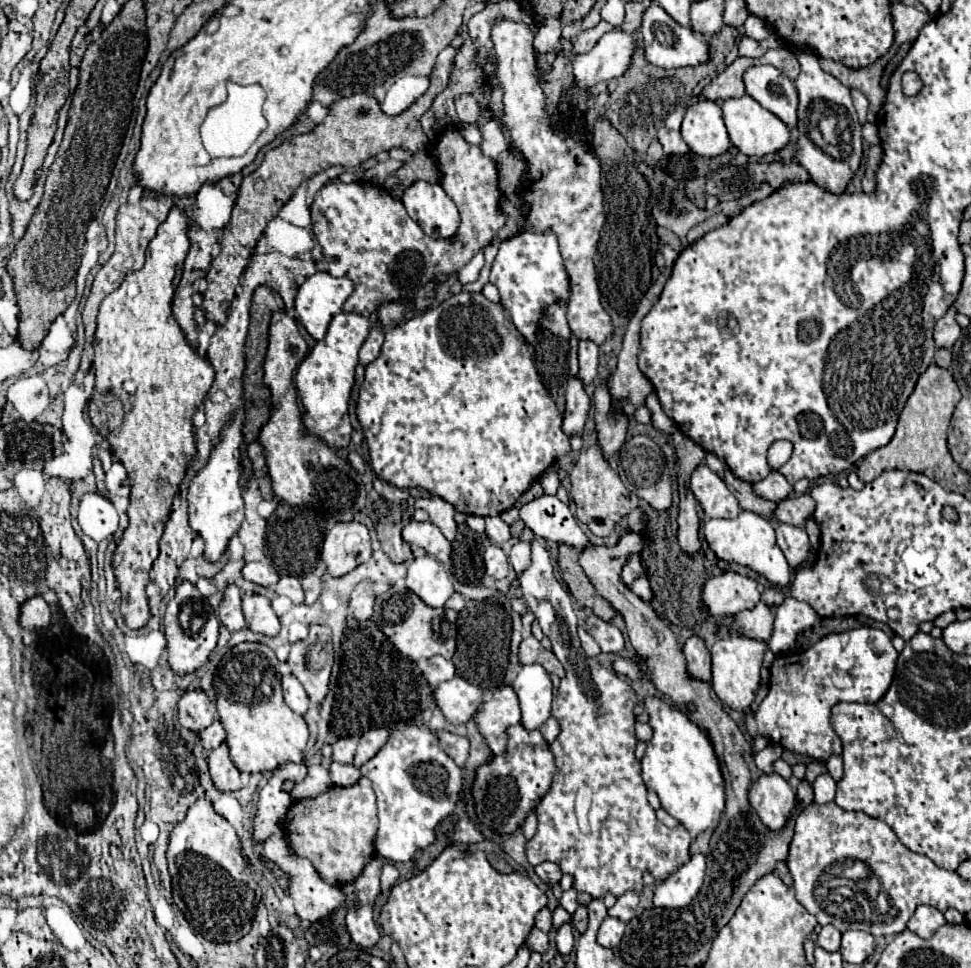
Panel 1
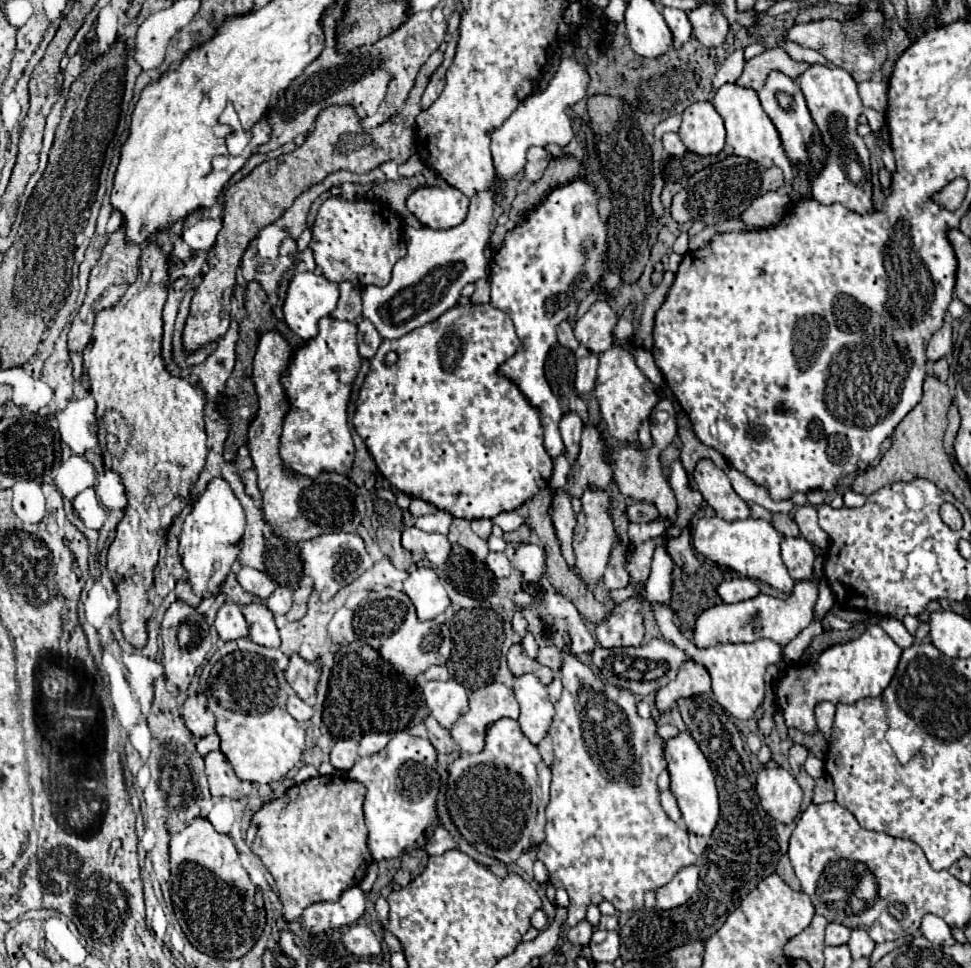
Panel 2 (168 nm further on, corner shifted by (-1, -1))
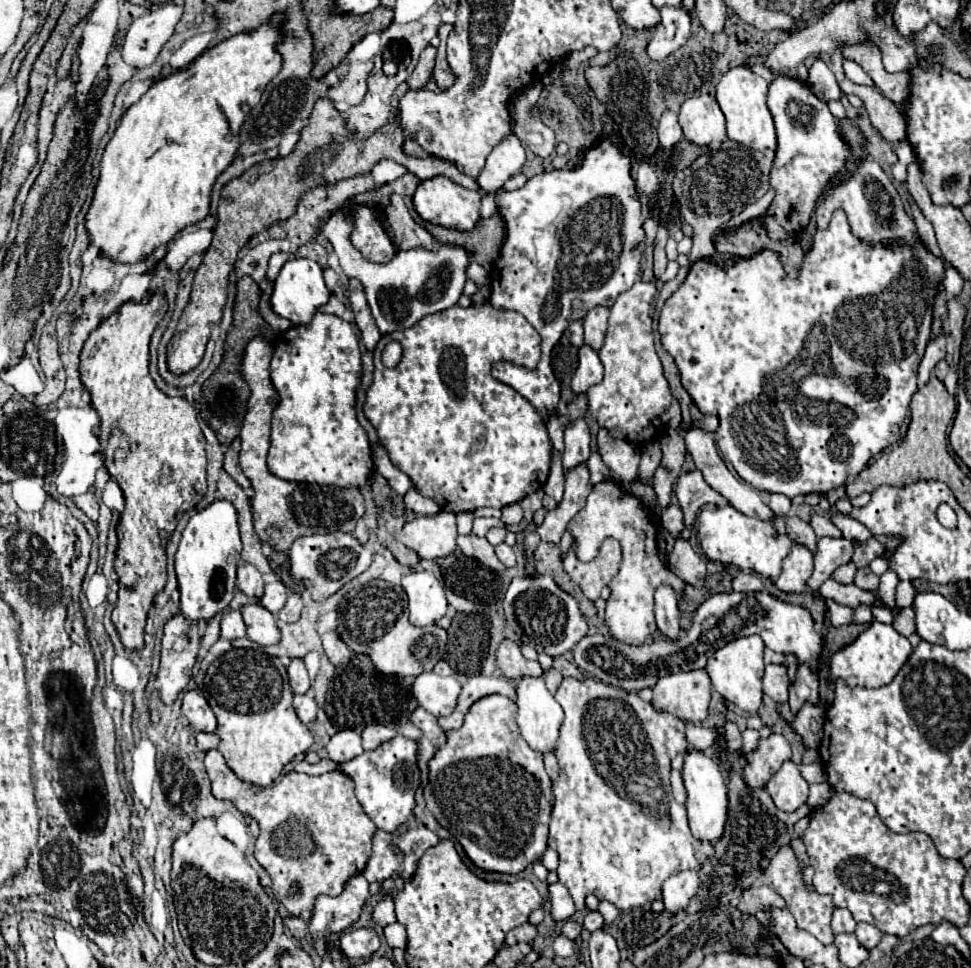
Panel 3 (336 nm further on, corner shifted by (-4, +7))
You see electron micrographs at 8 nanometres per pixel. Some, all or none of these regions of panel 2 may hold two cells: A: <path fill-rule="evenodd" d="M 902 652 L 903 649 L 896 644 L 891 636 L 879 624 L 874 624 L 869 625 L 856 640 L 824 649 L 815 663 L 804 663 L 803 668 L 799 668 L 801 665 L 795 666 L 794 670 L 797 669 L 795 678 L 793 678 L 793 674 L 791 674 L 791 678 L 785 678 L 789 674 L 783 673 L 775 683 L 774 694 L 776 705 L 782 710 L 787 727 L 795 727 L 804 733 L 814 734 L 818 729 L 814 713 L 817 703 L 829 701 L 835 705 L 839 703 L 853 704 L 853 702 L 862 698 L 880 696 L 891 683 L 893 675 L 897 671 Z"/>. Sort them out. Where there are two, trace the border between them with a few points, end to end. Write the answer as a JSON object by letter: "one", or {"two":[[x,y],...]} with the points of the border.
{"A":"one"}

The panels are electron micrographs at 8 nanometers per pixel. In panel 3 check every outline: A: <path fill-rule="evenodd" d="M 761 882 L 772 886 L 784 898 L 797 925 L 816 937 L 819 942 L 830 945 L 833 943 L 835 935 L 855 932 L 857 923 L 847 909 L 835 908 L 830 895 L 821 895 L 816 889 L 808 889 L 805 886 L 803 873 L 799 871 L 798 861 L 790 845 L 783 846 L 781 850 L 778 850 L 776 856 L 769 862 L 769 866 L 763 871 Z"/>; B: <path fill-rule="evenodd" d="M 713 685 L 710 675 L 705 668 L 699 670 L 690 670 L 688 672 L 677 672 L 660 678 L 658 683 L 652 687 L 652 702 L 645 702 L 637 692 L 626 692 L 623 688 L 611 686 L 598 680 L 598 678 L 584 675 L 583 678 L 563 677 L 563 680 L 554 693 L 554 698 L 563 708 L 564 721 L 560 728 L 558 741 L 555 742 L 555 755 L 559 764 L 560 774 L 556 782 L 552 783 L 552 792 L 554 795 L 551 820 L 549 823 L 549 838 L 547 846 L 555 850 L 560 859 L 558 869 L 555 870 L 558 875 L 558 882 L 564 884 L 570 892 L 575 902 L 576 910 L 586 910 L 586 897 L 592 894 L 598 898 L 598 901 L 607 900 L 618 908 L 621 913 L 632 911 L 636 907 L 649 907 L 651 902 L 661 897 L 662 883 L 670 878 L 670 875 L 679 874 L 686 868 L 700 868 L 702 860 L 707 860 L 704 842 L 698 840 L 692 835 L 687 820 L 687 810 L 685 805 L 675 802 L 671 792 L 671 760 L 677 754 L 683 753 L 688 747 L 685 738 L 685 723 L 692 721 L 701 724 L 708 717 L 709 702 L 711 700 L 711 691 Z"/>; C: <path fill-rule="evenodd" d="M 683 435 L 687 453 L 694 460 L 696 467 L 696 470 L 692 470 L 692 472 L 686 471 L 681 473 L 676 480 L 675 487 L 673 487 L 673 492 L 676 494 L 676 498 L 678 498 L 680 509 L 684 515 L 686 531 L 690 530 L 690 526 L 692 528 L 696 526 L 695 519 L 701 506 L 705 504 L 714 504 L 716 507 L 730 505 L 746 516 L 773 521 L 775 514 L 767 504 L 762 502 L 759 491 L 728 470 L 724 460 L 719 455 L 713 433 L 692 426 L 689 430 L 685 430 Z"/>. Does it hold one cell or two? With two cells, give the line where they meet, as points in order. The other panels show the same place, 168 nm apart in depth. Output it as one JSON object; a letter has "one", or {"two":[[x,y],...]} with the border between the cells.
{"A":{"two":[[835,908],[830,918],[830,928],[835,934]]},"B":{"two":[[650,703],[657,709],[667,711],[685,722]]},"C":{"two":[[696,469],[703,479],[728,504]]}}

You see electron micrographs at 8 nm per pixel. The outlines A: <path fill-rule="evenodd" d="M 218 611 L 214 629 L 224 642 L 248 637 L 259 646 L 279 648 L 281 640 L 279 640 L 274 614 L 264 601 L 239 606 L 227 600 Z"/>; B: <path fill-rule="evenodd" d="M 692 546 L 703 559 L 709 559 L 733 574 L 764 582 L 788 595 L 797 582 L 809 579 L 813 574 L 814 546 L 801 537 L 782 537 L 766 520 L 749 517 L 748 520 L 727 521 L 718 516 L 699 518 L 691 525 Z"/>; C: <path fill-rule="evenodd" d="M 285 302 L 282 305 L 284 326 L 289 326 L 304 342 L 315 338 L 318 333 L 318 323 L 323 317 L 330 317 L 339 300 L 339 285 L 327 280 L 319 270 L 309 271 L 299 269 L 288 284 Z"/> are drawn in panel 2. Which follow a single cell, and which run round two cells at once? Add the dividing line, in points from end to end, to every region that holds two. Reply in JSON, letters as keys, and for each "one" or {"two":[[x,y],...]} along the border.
{"A":{"two":[[242,606],[241,610],[248,627],[248,636]]},"B":{"two":[[782,537],[779,543],[781,559],[788,575],[795,583]]},"C":"one"}

